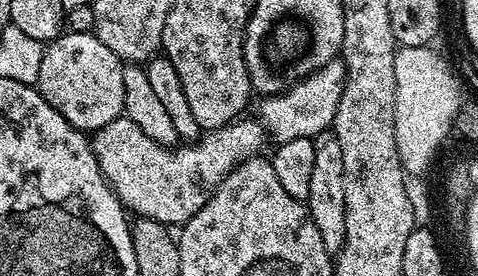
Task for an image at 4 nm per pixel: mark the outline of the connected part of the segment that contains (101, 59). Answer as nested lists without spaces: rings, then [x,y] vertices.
[[[63,32],[42,51],[38,91],[68,120],[83,132],[93,132],[112,124],[124,114],[124,63],[93,32]]]

